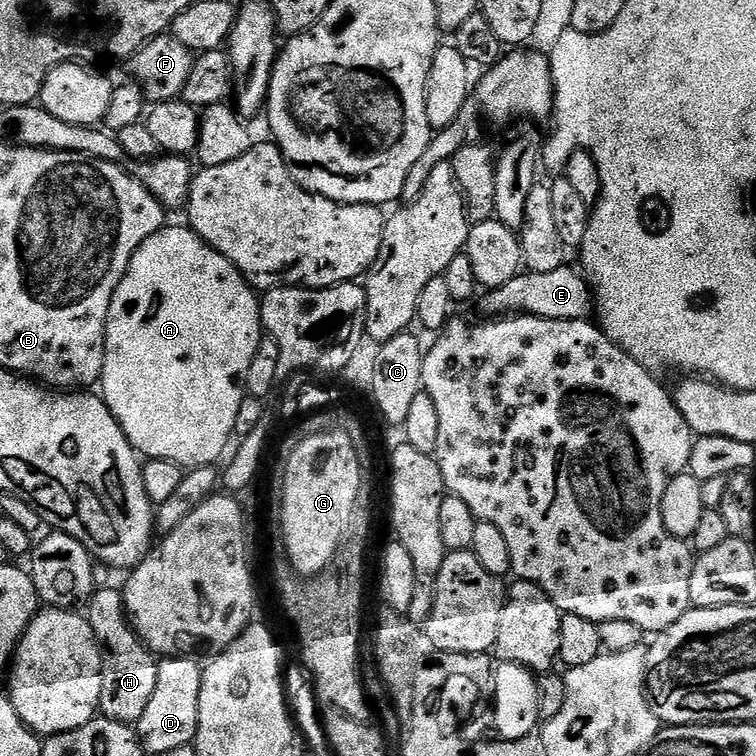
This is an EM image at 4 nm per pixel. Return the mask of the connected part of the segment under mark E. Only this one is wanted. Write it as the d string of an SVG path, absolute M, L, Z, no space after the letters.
M565 266L558 270L546 270L546 274L538 274L527 270L521 271L520 275L510 278L510 282L506 282L506 286L485 291L479 297L478 305L480 304L481 310L485 312L483 315L488 318L503 318L509 314L519 314L521 316L550 318L551 320L589 319L594 308L592 293L589 289L588 281L575 267L572 268L571 266Z

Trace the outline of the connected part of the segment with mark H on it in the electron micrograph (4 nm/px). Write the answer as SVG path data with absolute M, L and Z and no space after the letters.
M97 587L86 605L86 615L104 651L99 715L105 720L117 720L134 726L142 718L146 705L150 703L150 697L154 694L154 682L158 682L157 657L144 645L144 641L133 628L128 611L124 608L124 593L119 587Z

